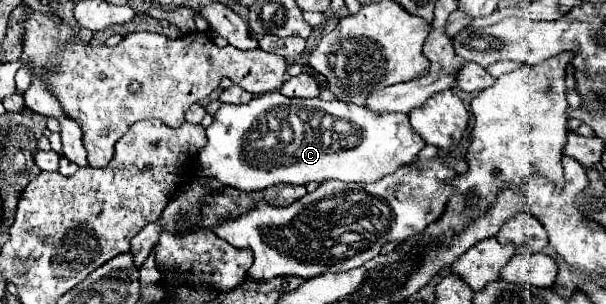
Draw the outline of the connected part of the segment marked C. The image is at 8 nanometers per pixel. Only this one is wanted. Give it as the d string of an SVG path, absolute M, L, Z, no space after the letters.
M268 92L268 94L262 94L262 96L254 96L248 104L224 104L216 112L212 126L206 128L206 136L208 136L208 144L198 154L202 176L212 176L212 178L216 178L218 182L222 182L226 186L232 186L232 188L238 188L238 190L244 190L244 192L264 190L266 186L272 186L272 184L278 184L278 182L284 182L284 184L308 184L308 182L326 182L326 180L374 182L374 180L378 180L378 178L382 178L386 174L392 174L396 168L400 168L404 164L410 164L416 158L416 154L426 146L426 142L412 130L406 114L370 114L370 110L364 110L364 106L356 106L352 102L344 104L340 100L324 102L320 98L314 98L314 100L312 98L310 100L288 98L288 96L282 96L278 92Z

